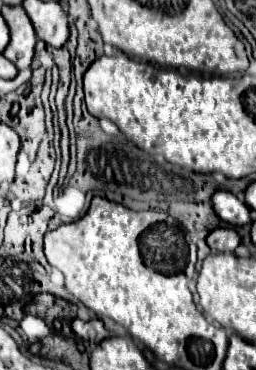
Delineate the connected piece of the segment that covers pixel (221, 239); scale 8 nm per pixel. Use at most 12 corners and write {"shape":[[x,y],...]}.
{"shape":[[214,229],[206,243],[216,251],[234,251],[240,237],[234,229]]}

